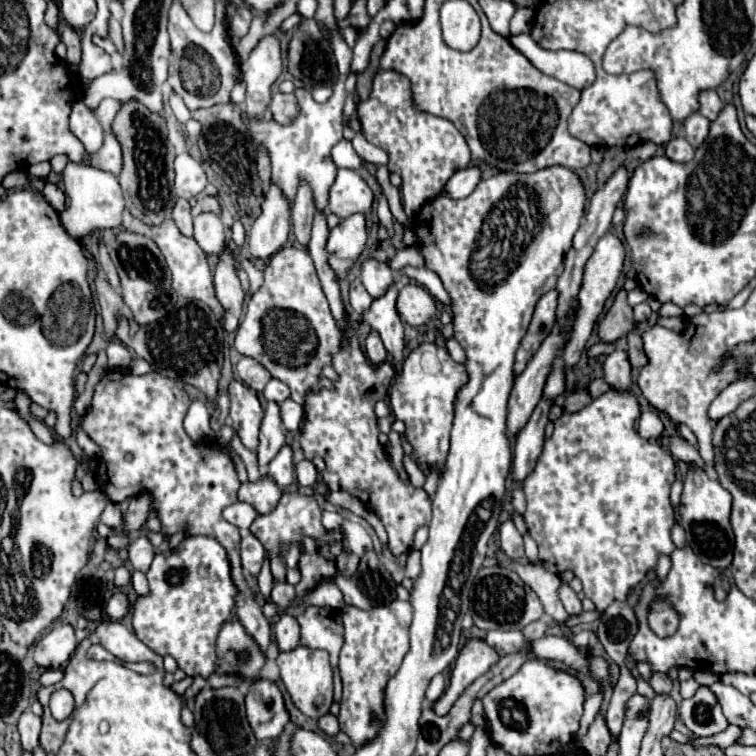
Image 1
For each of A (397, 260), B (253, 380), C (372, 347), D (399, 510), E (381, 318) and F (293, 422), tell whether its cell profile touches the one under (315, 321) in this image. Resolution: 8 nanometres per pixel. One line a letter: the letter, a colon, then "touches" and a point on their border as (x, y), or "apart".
A: apart
B: touches (259, 363)
C: apart
D: touches (339, 347)
E: apart
F: touches (295, 401)

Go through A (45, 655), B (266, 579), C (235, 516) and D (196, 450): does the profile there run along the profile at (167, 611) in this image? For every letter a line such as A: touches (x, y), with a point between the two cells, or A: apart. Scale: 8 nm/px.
A: apart
B: apart
C: apart
D: touches (228, 560)

